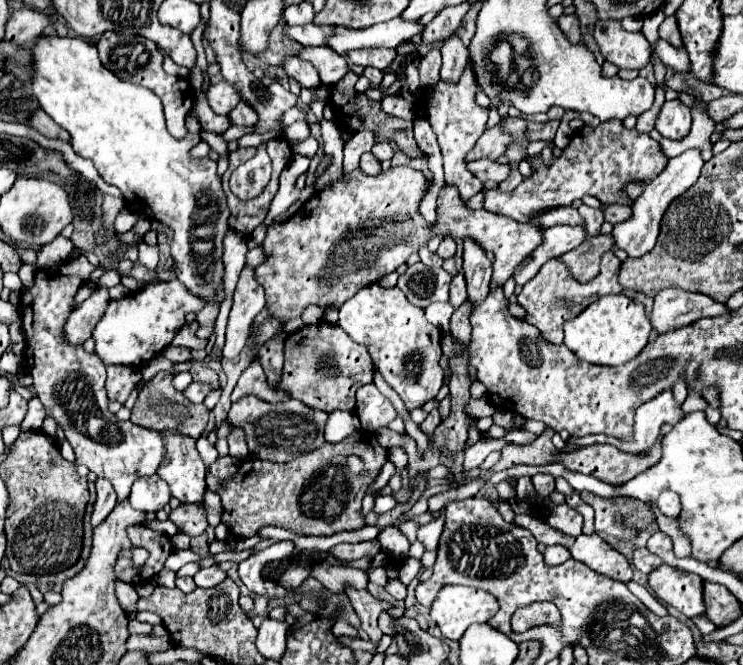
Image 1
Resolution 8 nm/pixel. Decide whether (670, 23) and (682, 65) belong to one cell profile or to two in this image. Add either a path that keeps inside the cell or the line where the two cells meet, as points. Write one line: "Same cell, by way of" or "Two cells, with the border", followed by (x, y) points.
Two cells, with the border (661, 39), (666, 40), (669, 44), (672, 44), (674, 47), (681, 47), (682, 45)

